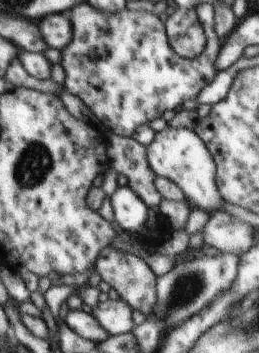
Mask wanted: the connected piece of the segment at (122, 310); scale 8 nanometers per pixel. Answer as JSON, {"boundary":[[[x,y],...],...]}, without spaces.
{"boundary":[[[122,299],[99,302],[91,313],[111,336],[133,331],[132,308]]]}

